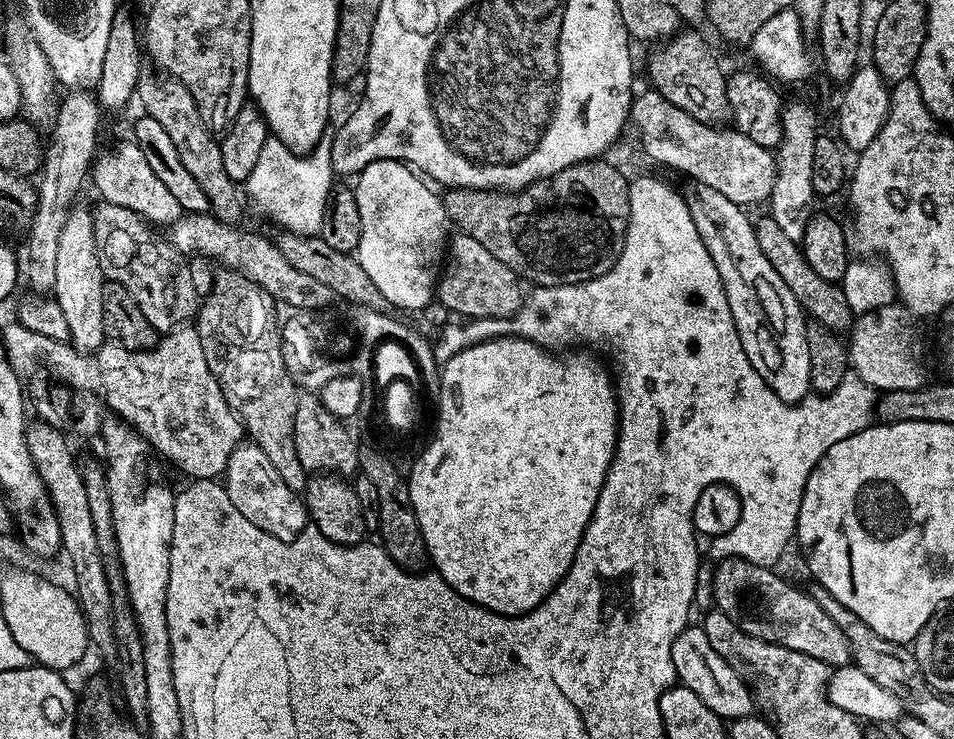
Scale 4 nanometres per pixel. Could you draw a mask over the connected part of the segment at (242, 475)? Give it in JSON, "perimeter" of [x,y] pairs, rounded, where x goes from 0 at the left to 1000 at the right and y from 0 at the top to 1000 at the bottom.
{"perimeter":[[[254,598],[243,610],[233,654],[239,662],[241,679],[245,679],[245,685],[254,690],[254,697],[266,706],[266,712],[279,717],[279,723],[287,723],[287,728],[303,732],[324,713],[325,700],[320,678],[311,666],[304,663],[300,652],[296,652],[291,636],[287,636],[283,620],[275,614],[269,601]]]}

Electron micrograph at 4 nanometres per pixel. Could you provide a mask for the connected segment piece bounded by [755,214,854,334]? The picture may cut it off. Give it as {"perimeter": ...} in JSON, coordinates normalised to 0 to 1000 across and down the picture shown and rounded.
{"perimeter":[[[801,291],[801,295],[796,295],[791,299],[792,321],[795,322],[795,333],[806,350],[811,365],[820,375],[820,382],[823,382],[834,403],[840,417],[854,437],[861,438],[865,445],[873,448],[877,452],[886,451],[895,434],[893,419],[887,409],[887,402],[882,386],[875,380],[870,380],[858,375],[853,365],[849,364],[849,357],[845,355],[842,344],[842,337],[835,330],[835,326],[825,321],[819,310],[816,300],[811,300],[808,291]]]}

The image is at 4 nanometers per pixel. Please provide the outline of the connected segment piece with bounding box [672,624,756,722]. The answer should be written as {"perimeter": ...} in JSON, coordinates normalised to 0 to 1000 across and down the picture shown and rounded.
{"perimeter":[[[723,844],[717,850],[715,858],[708,865],[704,889],[710,922],[725,934],[755,973],[766,977],[791,962],[792,950],[787,931],[761,893],[746,878],[735,846]]]}

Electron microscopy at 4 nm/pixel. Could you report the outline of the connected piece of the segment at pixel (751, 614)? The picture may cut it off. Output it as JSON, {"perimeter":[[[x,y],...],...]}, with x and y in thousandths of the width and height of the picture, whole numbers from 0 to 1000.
{"perimeter":[[[776,755],[758,756],[754,762],[746,785],[746,801],[749,820],[756,829],[768,839],[770,846],[782,858],[804,870],[821,873],[828,880],[836,880],[841,885],[849,885],[849,890],[857,890],[870,901],[889,901],[894,897],[893,880],[881,850],[872,842],[872,836],[857,820],[848,802],[843,804],[834,794],[826,790],[813,771],[795,766]]]}

